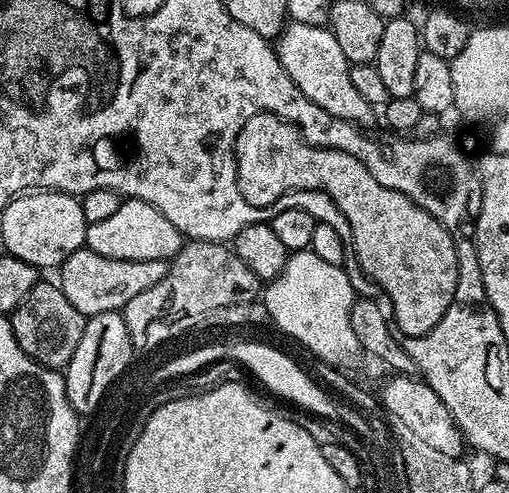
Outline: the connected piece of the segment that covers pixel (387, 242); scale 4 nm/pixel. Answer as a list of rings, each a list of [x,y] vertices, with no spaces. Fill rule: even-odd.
[[[256,112],[252,115],[243,128],[238,132],[235,142],[236,150],[236,178],[239,182],[239,190],[242,191],[244,198],[252,204],[269,205],[274,199],[281,198],[283,194],[289,193],[293,190],[323,190],[330,196],[337,208],[339,208],[341,214],[345,216],[350,226],[351,234],[351,252],[355,254],[355,258],[360,268],[385,292],[389,298],[391,304],[389,310],[391,313],[392,321],[394,325],[404,334],[410,337],[421,337],[425,333],[429,333],[435,325],[438,324],[439,319],[443,318],[443,314],[447,312],[447,308],[454,300],[455,286],[458,284],[458,252],[456,239],[452,232],[446,229],[442,223],[439,223],[433,216],[427,214],[422,207],[419,207],[417,203],[411,202],[405,194],[391,190],[390,187],[383,186],[377,178],[371,174],[369,168],[363,164],[360,160],[355,158],[351,153],[347,153],[337,148],[321,148],[315,147],[306,143],[302,138],[300,129],[297,125],[290,123],[288,120],[283,120],[277,115],[273,115],[270,112]]]

